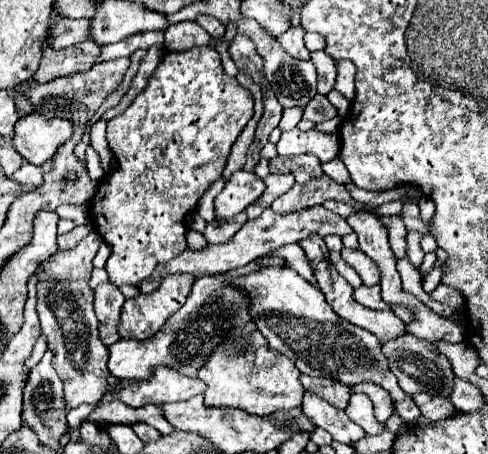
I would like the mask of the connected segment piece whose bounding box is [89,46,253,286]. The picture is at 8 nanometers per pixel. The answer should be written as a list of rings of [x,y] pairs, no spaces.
[[[197,46],[197,48],[191,48],[191,50],[183,50],[183,52],[165,52],[161,64],[157,66],[157,70],[153,72],[153,76],[149,78],[145,90],[131,102],[131,106],[115,116],[113,120],[109,120],[107,124],[107,140],[109,140],[109,146],[111,150],[115,152],[115,158],[117,158],[117,170],[113,170],[111,174],[107,174],[101,184],[99,184],[99,190],[95,192],[93,200],[91,200],[91,210],[89,210],[89,216],[99,232],[99,236],[111,246],[111,256],[107,260],[107,272],[109,272],[109,280],[115,284],[115,286],[123,286],[123,284],[139,284],[141,280],[145,280],[147,276],[151,276],[151,272],[155,270],[157,264],[161,262],[167,262],[171,260],[173,256],[179,256],[185,248],[187,248],[187,242],[185,242],[185,232],[187,232],[187,226],[185,226],[185,220],[189,214],[195,212],[197,208],[197,202],[199,198],[203,196],[203,192],[223,174],[223,168],[227,164],[227,158],[229,158],[229,152],[231,152],[231,146],[235,144],[235,140],[239,138],[239,134],[243,132],[243,128],[247,126],[247,122],[251,120],[253,116],[253,96],[247,88],[243,88],[237,78],[225,74],[223,66],[221,66],[221,58],[219,54],[211,48],[211,46]]]

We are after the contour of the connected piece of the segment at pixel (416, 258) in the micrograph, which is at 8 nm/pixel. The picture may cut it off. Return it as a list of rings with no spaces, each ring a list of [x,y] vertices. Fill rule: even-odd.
[[[411,230],[411,232],[407,234],[407,257],[415,268],[421,266],[425,256],[419,244],[420,240],[421,232],[413,232],[413,230]]]

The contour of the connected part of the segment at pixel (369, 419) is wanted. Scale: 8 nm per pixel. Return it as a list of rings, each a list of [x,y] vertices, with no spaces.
[[[355,394],[351,396],[351,404],[347,408],[347,414],[353,422],[357,422],[367,434],[379,434],[383,430],[387,430],[385,424],[377,422],[375,414],[373,414],[373,404],[365,394]]]

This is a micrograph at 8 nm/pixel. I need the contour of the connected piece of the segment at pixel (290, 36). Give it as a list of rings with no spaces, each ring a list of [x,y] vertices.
[[[291,26],[291,28],[289,28],[287,32],[283,32],[277,40],[279,40],[279,44],[281,44],[293,58],[309,60],[311,52],[305,48],[305,44],[303,44],[303,36],[305,36],[303,26]]]

